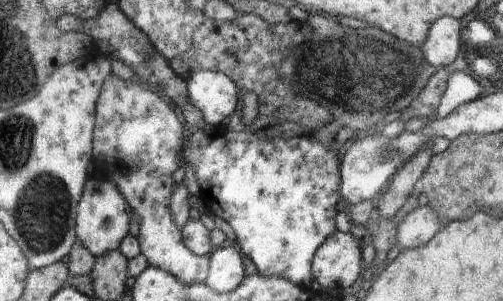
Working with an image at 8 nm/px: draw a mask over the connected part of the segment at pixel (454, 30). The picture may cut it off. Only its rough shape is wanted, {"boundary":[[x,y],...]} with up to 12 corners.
{"boundary":[[441,18],[421,46],[433,66],[446,67],[461,53],[461,24]]}

